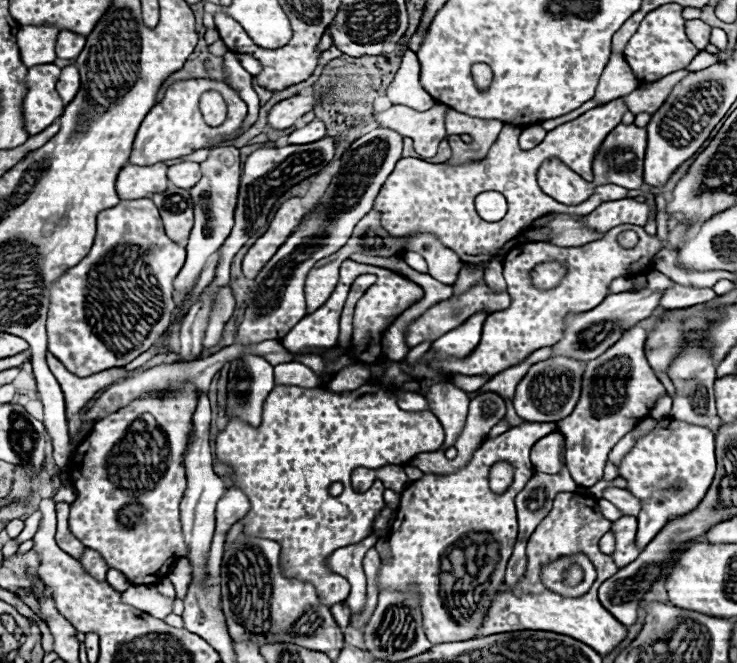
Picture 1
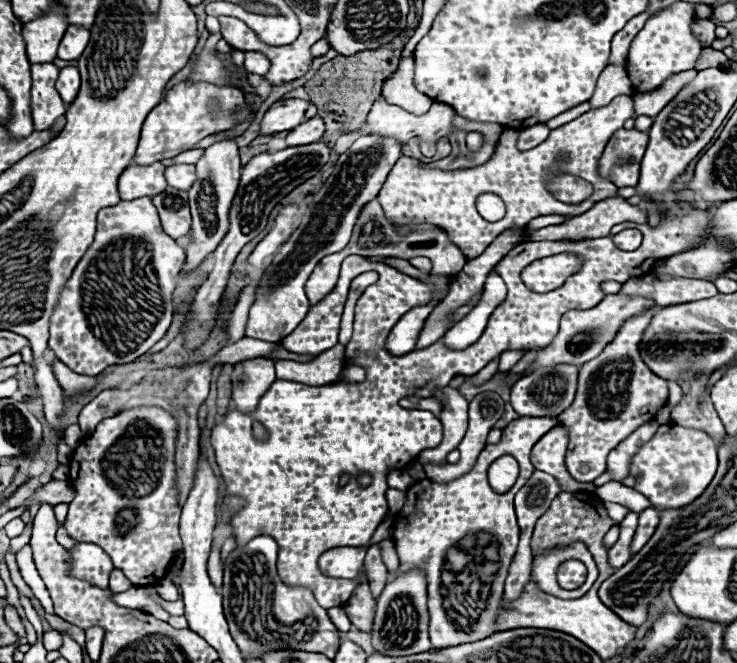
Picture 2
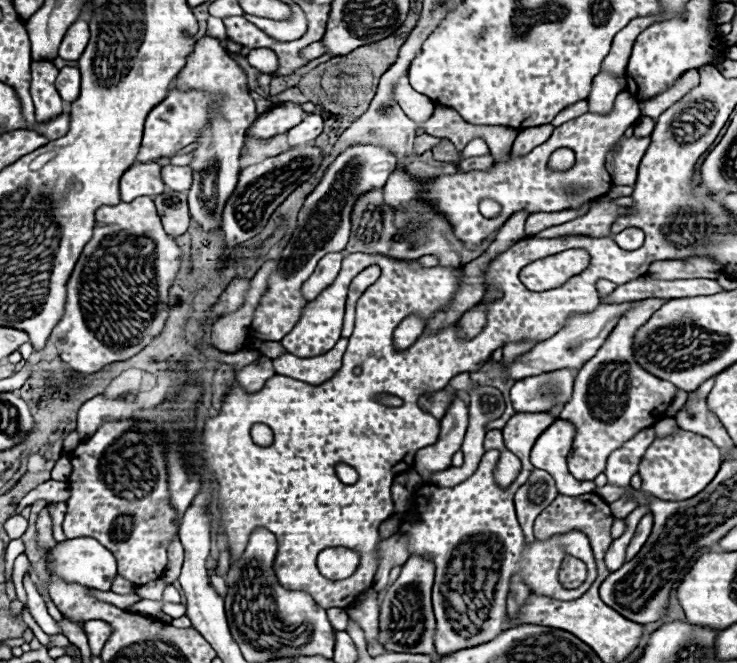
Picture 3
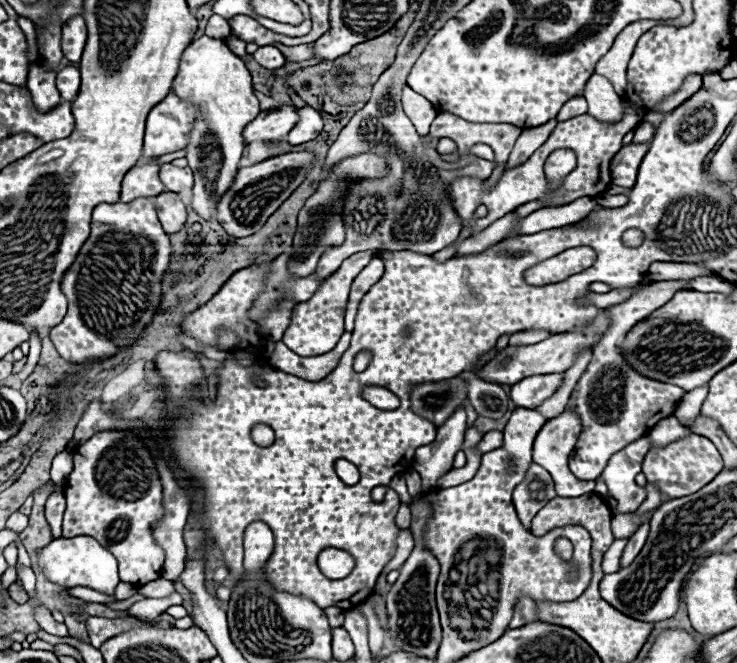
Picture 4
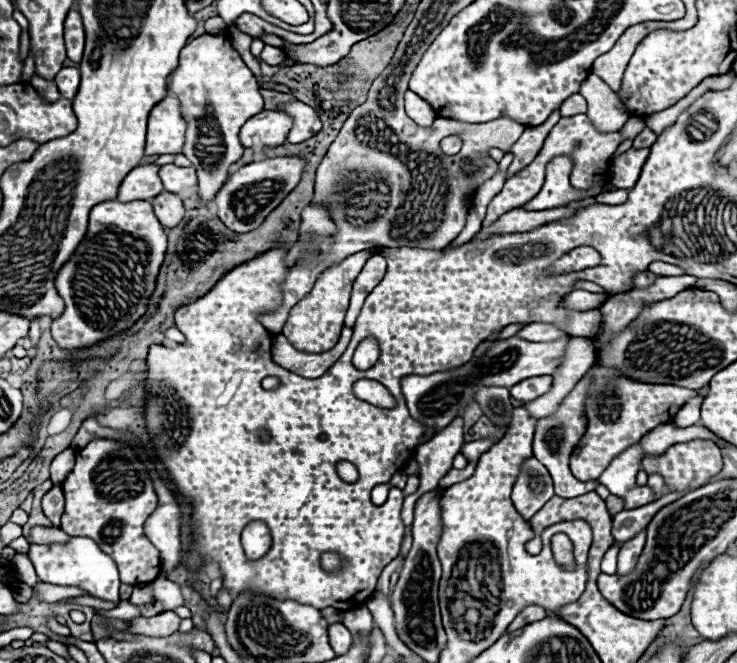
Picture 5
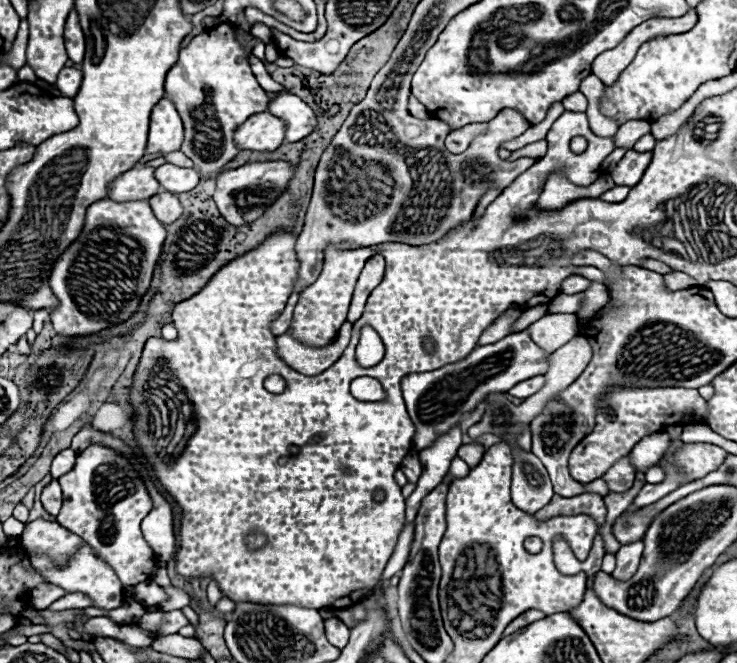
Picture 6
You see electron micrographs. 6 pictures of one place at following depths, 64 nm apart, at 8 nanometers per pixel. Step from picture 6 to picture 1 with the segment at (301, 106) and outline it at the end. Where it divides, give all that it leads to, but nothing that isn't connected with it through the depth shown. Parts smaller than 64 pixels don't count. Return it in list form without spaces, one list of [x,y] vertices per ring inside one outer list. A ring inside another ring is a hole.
[[[312,120],[310,124],[294,130],[290,136],[288,136],[288,144],[292,146],[300,146],[300,144],[312,144],[312,142],[318,142],[326,136],[326,126],[322,120]]]

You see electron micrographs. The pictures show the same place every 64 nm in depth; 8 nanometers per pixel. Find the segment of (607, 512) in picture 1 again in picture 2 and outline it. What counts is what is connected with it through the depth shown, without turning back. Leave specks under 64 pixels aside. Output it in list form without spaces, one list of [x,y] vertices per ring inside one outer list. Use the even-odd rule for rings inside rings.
[[[606,502],[604,506],[606,506],[606,510],[608,510],[610,518],[612,518],[616,524],[618,524],[618,522],[622,522],[622,520],[624,520],[624,516],[630,512],[626,506],[620,506],[620,504],[610,504],[610,502]]]

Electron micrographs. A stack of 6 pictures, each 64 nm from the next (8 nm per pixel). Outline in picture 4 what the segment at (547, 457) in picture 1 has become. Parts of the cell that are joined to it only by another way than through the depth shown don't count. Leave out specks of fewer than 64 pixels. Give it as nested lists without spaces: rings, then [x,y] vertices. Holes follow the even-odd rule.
[[[566,408],[562,414],[558,414],[556,418],[550,418],[542,428],[540,428],[540,434],[536,436],[534,440],[534,452],[532,452],[532,460],[540,466],[544,466],[552,478],[554,478],[554,484],[556,484],[556,494],[562,496],[562,498],[576,498],[576,496],[584,496],[584,494],[590,494],[594,492],[594,486],[596,482],[584,482],[584,480],[578,480],[570,468],[568,468],[568,458],[574,450],[574,444],[578,440],[582,432],[582,422],[578,418],[578,414],[572,410],[572,408]]]

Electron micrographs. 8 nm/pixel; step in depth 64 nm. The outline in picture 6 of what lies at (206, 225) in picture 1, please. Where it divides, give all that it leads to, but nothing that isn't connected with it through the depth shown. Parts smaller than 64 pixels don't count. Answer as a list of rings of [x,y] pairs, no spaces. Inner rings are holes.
[[[222,22],[216,28],[204,30],[202,34],[194,36],[186,48],[180,50],[178,62],[168,70],[166,76],[166,96],[174,102],[182,122],[184,122],[184,142],[182,142],[182,152],[194,160],[194,166],[206,174],[208,178],[218,176],[222,170],[222,166],[226,162],[230,162],[236,154],[238,148],[234,144],[234,130],[246,122],[248,116],[264,112],[268,106],[268,96],[266,92],[260,88],[260,84],[256,82],[250,64],[248,64],[248,56],[250,56],[250,46],[244,46],[238,38],[236,38],[236,30],[234,26]]]

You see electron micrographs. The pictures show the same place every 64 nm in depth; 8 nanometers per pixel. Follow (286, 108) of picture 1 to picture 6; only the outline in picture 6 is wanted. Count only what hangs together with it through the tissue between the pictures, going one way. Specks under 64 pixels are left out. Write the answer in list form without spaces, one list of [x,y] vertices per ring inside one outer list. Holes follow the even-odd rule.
[[[268,112],[250,116],[234,132],[234,144],[240,150],[272,152],[284,142],[284,122]]]

